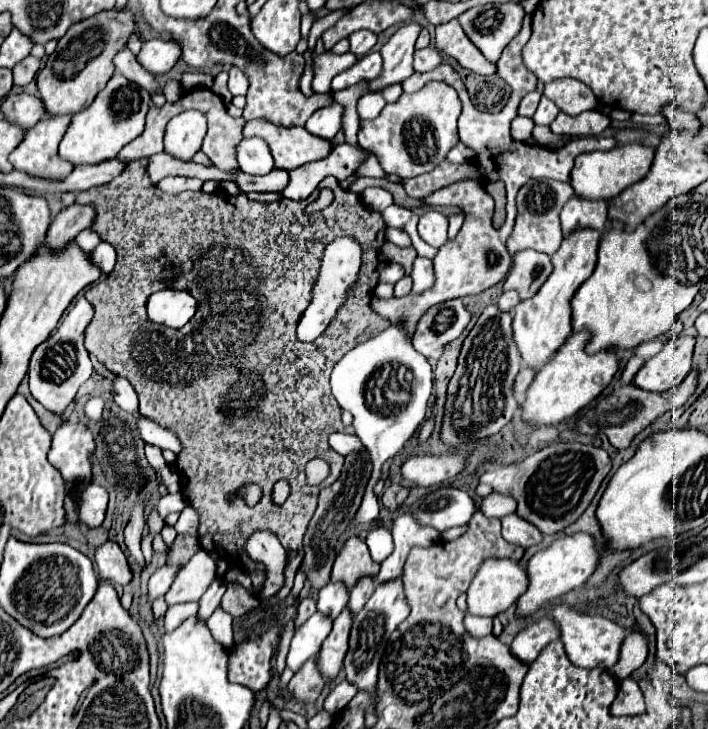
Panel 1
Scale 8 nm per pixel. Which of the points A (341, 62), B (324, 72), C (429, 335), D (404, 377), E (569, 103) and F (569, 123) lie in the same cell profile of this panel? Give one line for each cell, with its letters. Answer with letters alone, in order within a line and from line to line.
A B
C
D
E
F

